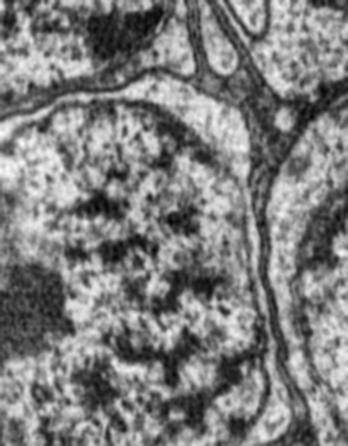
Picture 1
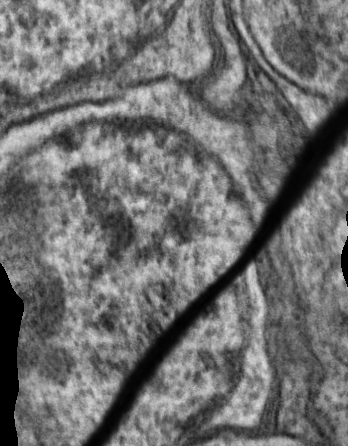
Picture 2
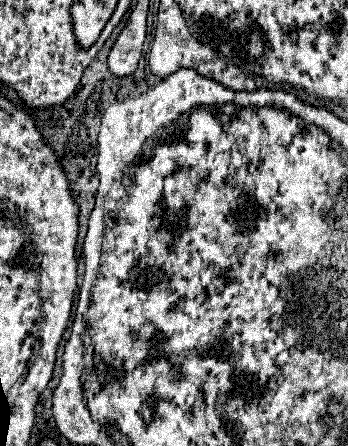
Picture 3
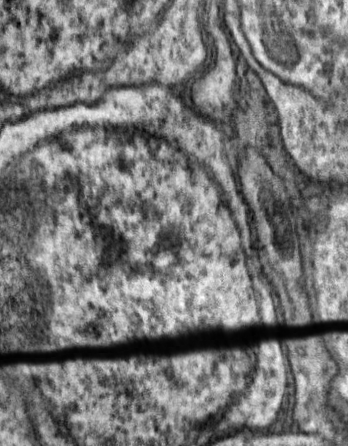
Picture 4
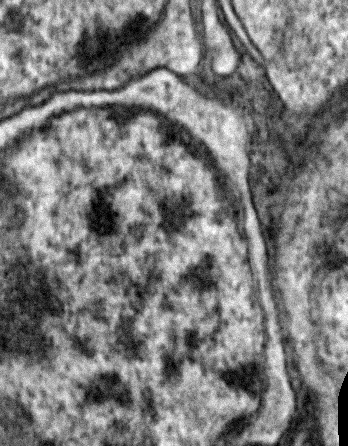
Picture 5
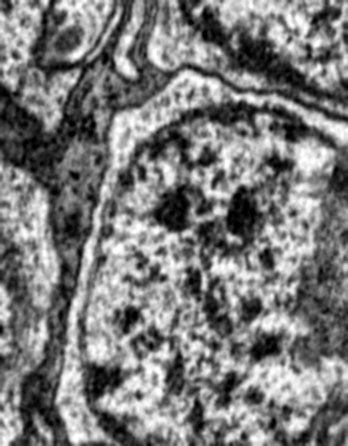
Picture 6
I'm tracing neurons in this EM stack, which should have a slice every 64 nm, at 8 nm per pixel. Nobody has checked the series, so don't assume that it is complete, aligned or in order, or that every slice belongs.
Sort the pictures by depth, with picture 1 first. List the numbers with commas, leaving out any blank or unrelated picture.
1, 3, 5, 6, 2, 4

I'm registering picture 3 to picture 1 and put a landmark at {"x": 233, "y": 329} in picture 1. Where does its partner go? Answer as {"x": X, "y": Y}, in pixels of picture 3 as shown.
{"x": 114, "y": 329}

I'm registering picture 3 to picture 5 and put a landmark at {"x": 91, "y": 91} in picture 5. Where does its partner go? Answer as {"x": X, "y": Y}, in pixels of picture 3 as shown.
{"x": 256, "y": 91}

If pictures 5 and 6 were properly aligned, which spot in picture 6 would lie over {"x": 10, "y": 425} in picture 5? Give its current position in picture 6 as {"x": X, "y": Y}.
{"x": 337, "y": 425}

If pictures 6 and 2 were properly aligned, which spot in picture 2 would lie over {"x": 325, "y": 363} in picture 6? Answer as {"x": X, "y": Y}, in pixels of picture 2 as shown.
{"x": 33, "y": 373}

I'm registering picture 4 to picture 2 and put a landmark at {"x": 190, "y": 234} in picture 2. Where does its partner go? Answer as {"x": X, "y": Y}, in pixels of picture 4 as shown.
{"x": 184, "y": 255}

